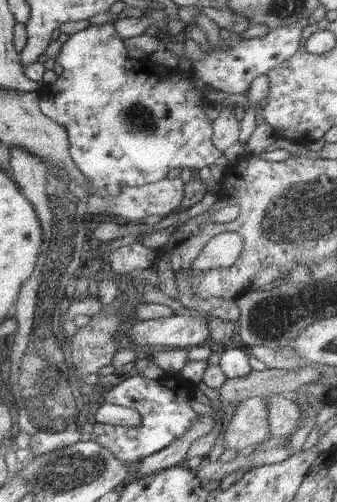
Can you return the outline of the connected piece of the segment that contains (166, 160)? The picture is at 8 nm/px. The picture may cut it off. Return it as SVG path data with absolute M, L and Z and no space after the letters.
M303 18L291 26L269 30L264 36L240 39L229 49L204 52L199 60L191 60L188 76L179 68L160 64L155 64L154 74L148 72L143 59L131 59L128 56L125 38L116 32L112 22L91 24L86 29L69 35L63 43L62 51L55 60L63 70L55 83L43 86L39 108L42 114L63 126L68 133L72 160L81 174L90 180L88 193L100 198L112 198L118 196L124 187L142 186L162 180L174 168L193 171L218 162L222 154L212 144L213 128L204 110L210 103L200 96L200 92L212 89L228 94L246 94L254 78L265 75L299 49L306 24L308 18Z

